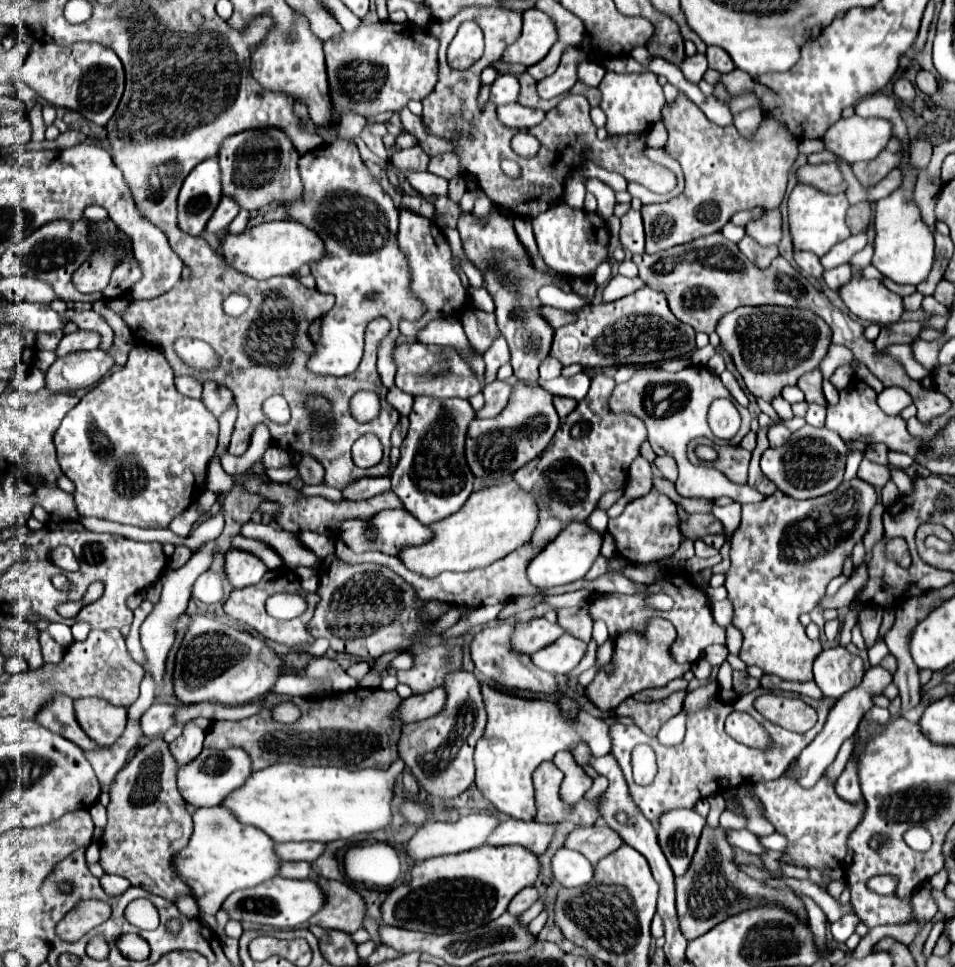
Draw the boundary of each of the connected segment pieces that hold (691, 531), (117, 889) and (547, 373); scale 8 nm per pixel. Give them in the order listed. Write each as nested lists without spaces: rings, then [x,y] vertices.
[[[690,515],[688,523],[686,525],[680,523],[680,527],[684,537],[690,539],[702,539],[706,535],[726,535],[724,525],[712,515]]]
[[[102,875],[100,877],[100,885],[106,893],[112,893],[112,895],[120,895],[124,889],[130,887],[130,883],[124,879],[124,877],[118,877],[118,875]]]
[[[546,357],[544,363],[540,365],[540,379],[544,379],[544,381],[556,379],[556,377],[560,377],[560,371],[562,371],[562,365],[556,359]]]

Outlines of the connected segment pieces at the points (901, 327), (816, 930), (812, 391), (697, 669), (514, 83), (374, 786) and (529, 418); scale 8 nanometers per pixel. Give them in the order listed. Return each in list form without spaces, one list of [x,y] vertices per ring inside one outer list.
[[[898,321],[894,325],[886,325],[876,339],[876,349],[884,349],[892,343],[914,343],[920,337],[922,327],[924,323],[916,321]]]
[[[796,893],[802,901],[804,901],[804,907],[806,907],[806,913],[808,913],[808,923],[810,923],[810,929],[814,933],[816,939],[824,939],[824,931],[826,931],[826,915],[822,913],[822,909],[804,893]]]
[[[816,367],[814,371],[802,375],[802,377],[798,379],[798,387],[804,391],[808,403],[826,405],[826,399],[824,399],[824,395],[822,395],[822,373],[820,373],[818,367]]]
[[[698,659],[698,661],[692,665],[692,673],[694,673],[696,679],[708,681],[710,675],[712,675],[712,665],[710,665],[706,659]]]
[[[502,75],[498,77],[492,87],[490,87],[490,101],[494,105],[504,105],[504,103],[514,103],[518,97],[520,85],[518,79],[512,75]]]
[[[396,761],[386,771],[377,768],[350,771],[344,767],[304,767],[294,763],[276,763],[260,769],[248,781],[226,797],[224,805],[246,823],[262,829],[266,835],[284,841],[322,841],[350,839],[360,833],[374,833],[392,823],[394,785],[404,763]]]
[[[518,381],[512,387],[512,397],[506,409],[492,419],[474,419],[466,435],[466,459],[474,477],[500,479],[512,475],[524,463],[536,459],[550,443],[558,429],[558,415],[552,405],[552,393],[540,385],[524,385]]]

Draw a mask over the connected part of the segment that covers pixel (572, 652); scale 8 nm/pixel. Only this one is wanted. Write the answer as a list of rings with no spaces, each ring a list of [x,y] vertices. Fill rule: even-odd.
[[[564,635],[556,643],[536,651],[532,655],[532,661],[544,671],[552,671],[556,675],[568,675],[584,659],[586,649],[588,645],[582,639]]]

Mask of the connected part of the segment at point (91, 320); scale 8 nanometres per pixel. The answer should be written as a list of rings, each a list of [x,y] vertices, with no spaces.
[[[66,311],[66,319],[72,321],[74,325],[82,327],[82,329],[90,329],[102,335],[102,345],[100,349],[108,349],[112,345],[112,327],[106,323],[106,319],[102,315],[98,315],[96,311]]]

